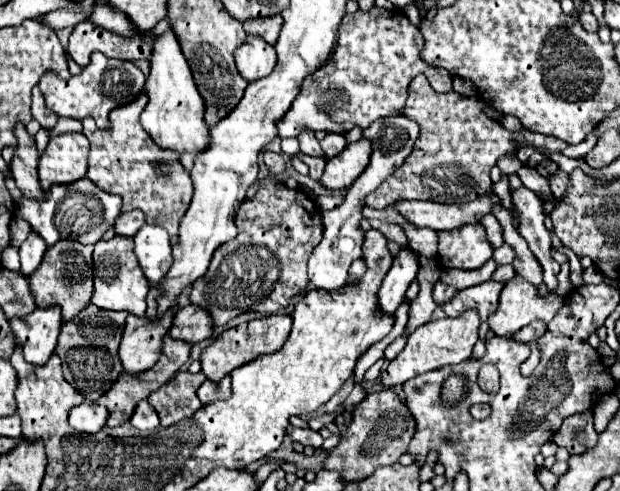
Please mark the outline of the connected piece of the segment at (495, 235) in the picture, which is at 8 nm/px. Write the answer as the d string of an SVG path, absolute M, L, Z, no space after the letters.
M486 214L486 216L480 220L480 224L486 228L488 238L490 238L490 242L492 242L494 248L498 248L498 246L504 244L504 240L502 240L502 228L500 228L500 224L498 224L498 220L496 220L494 214Z

